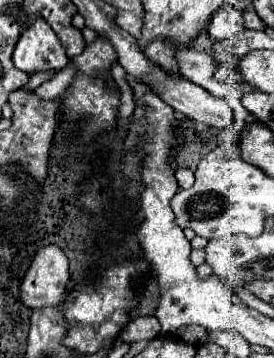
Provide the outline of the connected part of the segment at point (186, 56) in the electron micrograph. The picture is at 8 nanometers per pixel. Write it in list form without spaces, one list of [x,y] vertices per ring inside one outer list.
[[[180,48],[180,50],[176,50],[176,58],[178,58],[178,64],[180,64],[180,74],[184,78],[202,86],[206,92],[210,92],[218,98],[224,98],[230,88],[236,88],[242,94],[254,90],[248,84],[222,84],[222,82],[218,82],[214,78],[214,72],[216,72],[214,60],[206,52],[198,52],[194,48]]]

